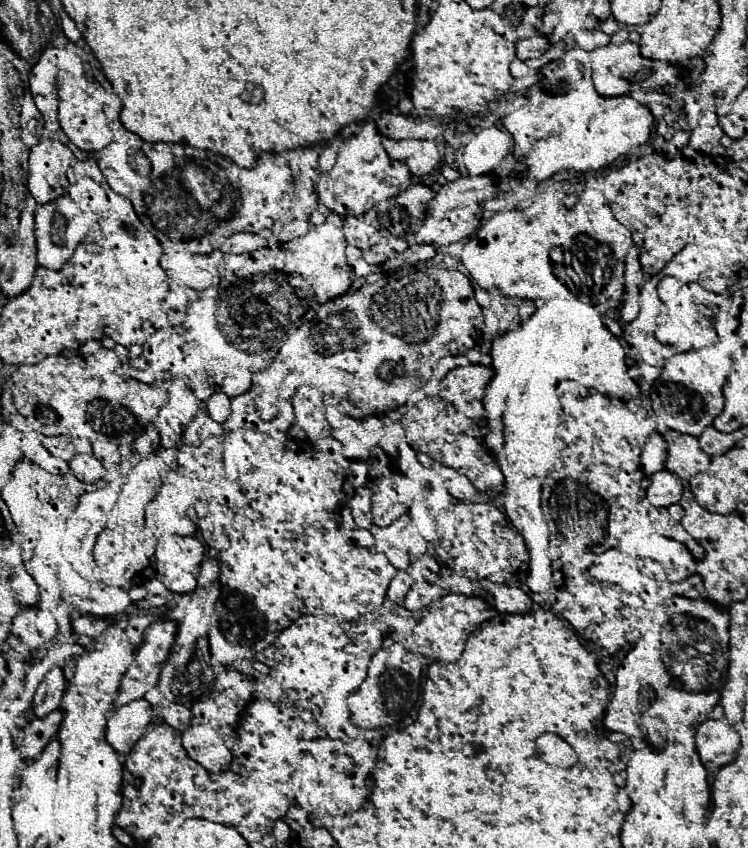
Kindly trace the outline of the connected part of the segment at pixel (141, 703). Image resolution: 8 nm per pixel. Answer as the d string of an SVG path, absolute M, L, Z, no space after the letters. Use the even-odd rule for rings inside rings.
M143 698L105 714L105 742L119 754L127 754L141 738L152 719L152 709Z

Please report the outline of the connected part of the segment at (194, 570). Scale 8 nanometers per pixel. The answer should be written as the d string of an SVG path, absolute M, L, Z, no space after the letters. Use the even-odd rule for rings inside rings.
M165 534L155 546L159 582L171 592L191 592L206 550L195 536Z

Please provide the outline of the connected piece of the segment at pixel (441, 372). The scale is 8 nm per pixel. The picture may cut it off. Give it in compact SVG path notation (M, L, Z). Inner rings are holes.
M443 356L443 358L439 358L437 362L435 362L435 370L433 370L433 378L435 380L441 380L453 366L457 366L455 364L455 360L451 358L451 356Z

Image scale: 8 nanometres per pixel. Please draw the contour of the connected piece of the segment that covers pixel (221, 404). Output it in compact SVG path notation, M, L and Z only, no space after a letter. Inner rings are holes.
M217 390L217 392L213 392L211 396L209 396L209 400L207 400L207 414L215 420L215 422L227 422L227 418L229 418L229 396L223 392L223 390Z

